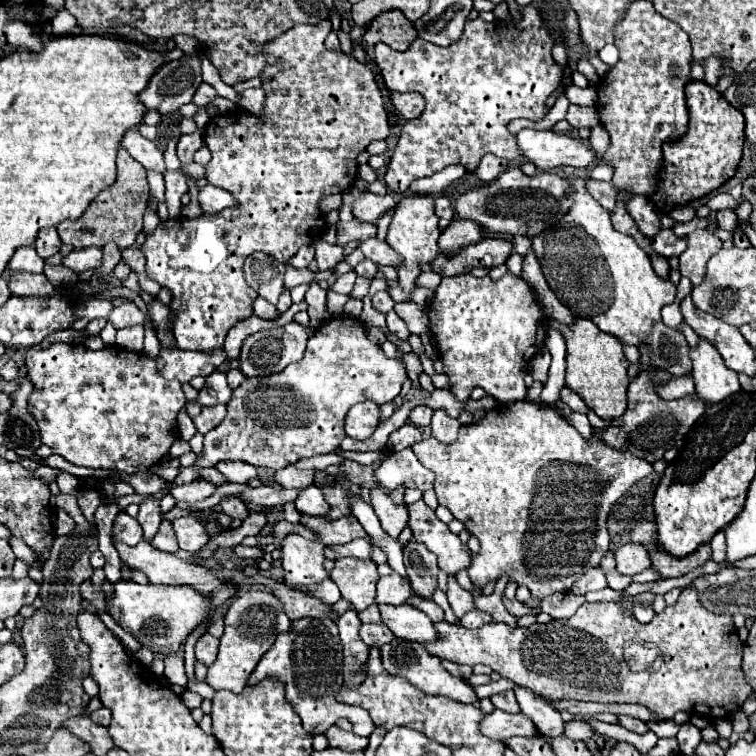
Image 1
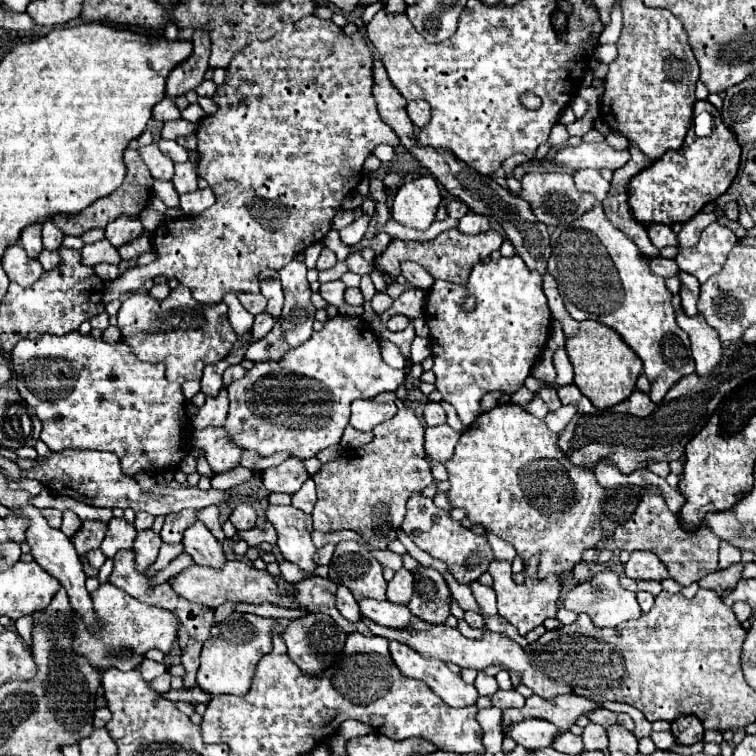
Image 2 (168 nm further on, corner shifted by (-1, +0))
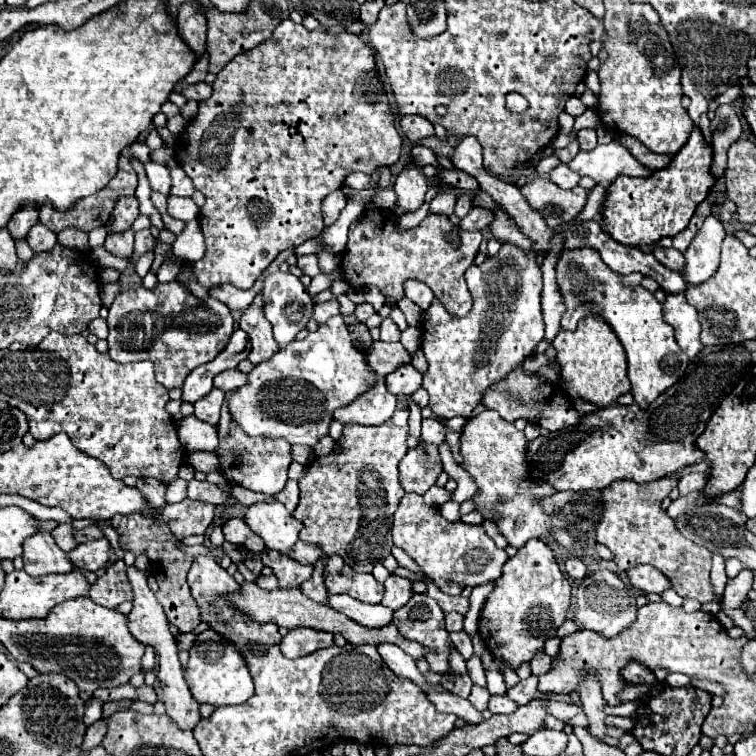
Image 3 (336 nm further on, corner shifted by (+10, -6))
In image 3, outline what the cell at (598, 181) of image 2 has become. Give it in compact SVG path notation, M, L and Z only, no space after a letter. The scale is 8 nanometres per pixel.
M560 163L556 169L550 171L550 179L556 181L556 185L562 189L574 189L580 183L580 175L570 171L564 163Z

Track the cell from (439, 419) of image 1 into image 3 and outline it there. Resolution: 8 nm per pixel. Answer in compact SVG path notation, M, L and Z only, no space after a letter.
M420 441L420 445L410 449L400 461L400 483L406 491L412 493L426 493L436 483L436 477L440 473L442 461L438 445L426 441Z

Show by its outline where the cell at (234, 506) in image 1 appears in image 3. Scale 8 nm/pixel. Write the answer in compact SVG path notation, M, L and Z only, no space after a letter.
M240 517L228 519L222 525L222 529L224 529L226 541L230 541L230 543L236 543L240 547L246 547L248 551L258 551L258 553L266 549L264 541L256 533L252 533L252 529L248 529L248 525L244 523L244 519L240 519Z

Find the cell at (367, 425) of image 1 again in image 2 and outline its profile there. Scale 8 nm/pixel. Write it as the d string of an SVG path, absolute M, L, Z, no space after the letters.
M393 391L375 395L375 399L355 401L351 403L349 423L359 431L373 431L375 425L391 419L401 407L403 407L403 401Z

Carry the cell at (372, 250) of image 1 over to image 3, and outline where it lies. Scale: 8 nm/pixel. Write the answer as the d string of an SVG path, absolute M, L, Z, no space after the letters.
M408 279L404 283L404 293L408 299L412 299L420 309L428 309L430 303L432 303L432 297L434 293L428 289L428 285L424 285L422 281L416 281L416 279Z

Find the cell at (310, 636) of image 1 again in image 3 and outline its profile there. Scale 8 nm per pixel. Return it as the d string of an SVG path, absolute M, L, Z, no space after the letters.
M308 627L290 629L280 641L280 649L282 649L284 657L288 657L288 659L304 657L318 649L330 647L330 645L332 645L332 633L324 633L324 631L316 631L316 629L308 629Z

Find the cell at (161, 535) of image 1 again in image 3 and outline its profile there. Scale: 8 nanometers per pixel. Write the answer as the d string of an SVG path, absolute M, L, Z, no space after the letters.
M184 499L176 505L166 505L162 509L162 525L176 539L184 539L188 535L204 535L214 517L214 505L204 501Z

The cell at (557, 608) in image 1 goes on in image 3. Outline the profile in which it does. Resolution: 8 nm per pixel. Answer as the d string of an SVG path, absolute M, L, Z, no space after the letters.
M596 569L586 576L576 592L576 611L574 623L582 629L592 629L604 637L616 637L620 631L628 629L636 619L636 595L632 589L612 571Z

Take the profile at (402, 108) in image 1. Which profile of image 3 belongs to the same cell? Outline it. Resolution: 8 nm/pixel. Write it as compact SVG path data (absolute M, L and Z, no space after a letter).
M402 115L402 117L400 117L400 127L402 127L404 135L406 135L412 143L418 143L420 139L434 135L432 123L428 123L428 121L426 121L424 117L420 117L420 115Z

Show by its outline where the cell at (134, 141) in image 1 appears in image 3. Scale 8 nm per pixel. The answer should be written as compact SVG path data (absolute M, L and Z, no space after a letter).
M148 161L144 165L146 169L146 175L148 175L148 181L150 181L150 187L154 191L160 191L160 193L166 193L170 191L170 171L166 165L160 165L160 163L154 163L154 161Z

